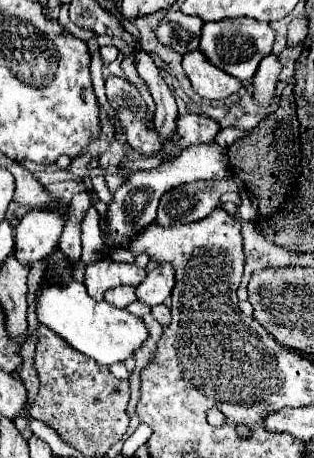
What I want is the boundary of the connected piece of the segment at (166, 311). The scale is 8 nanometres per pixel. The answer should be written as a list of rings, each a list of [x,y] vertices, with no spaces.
[[[166,304],[154,306],[154,308],[152,308],[152,316],[154,316],[162,326],[168,326],[168,324],[170,324],[170,308],[168,308]]]

